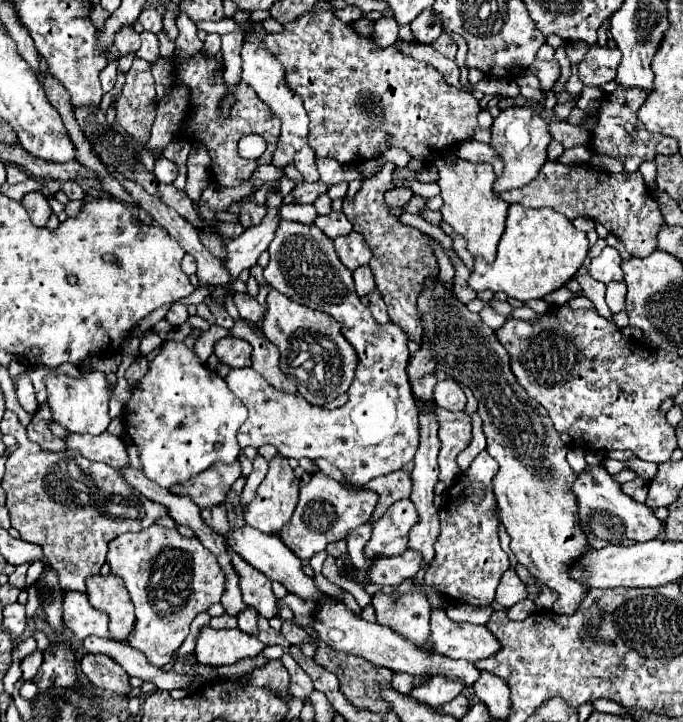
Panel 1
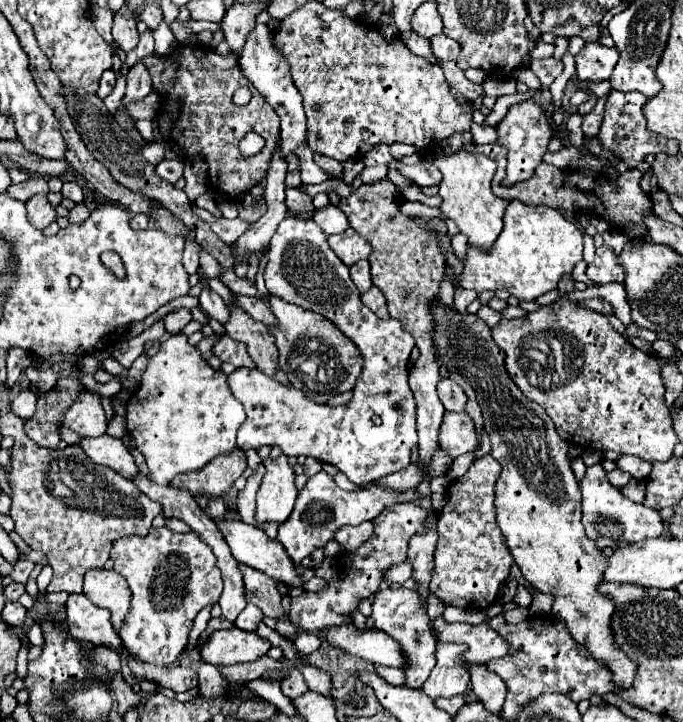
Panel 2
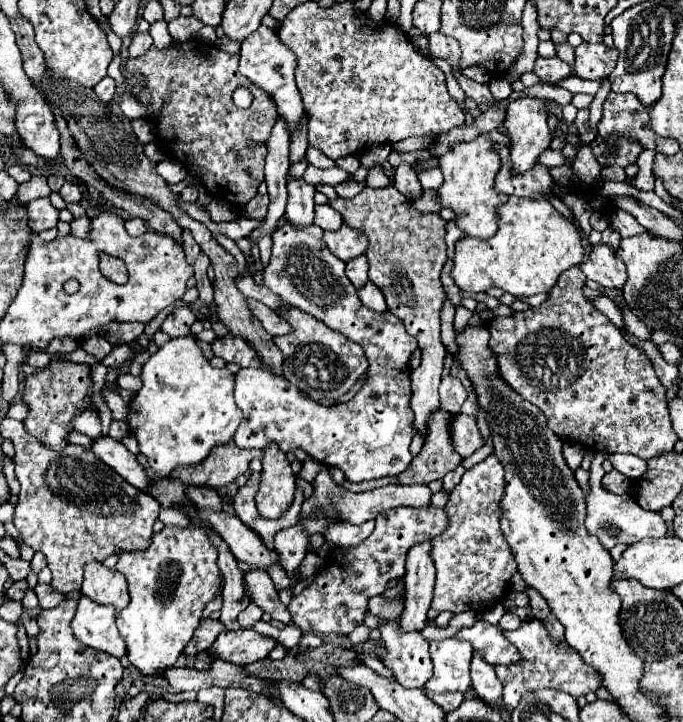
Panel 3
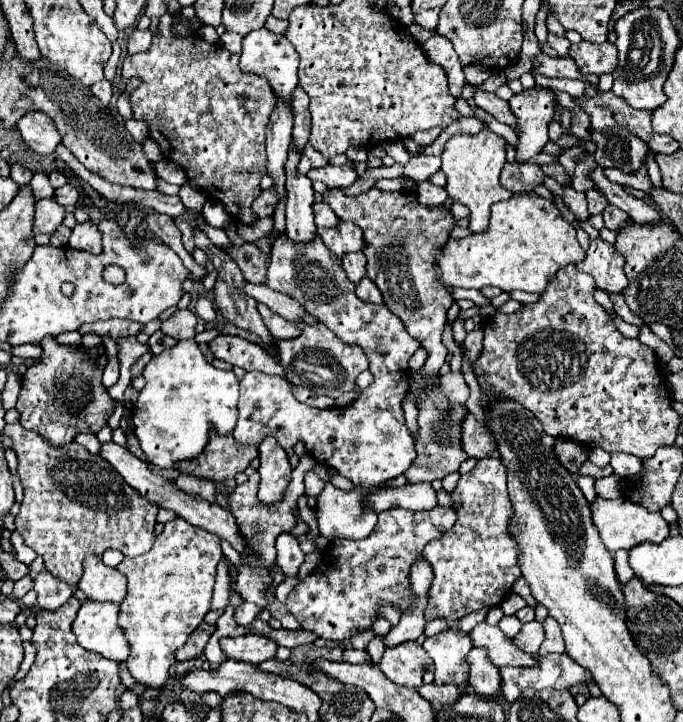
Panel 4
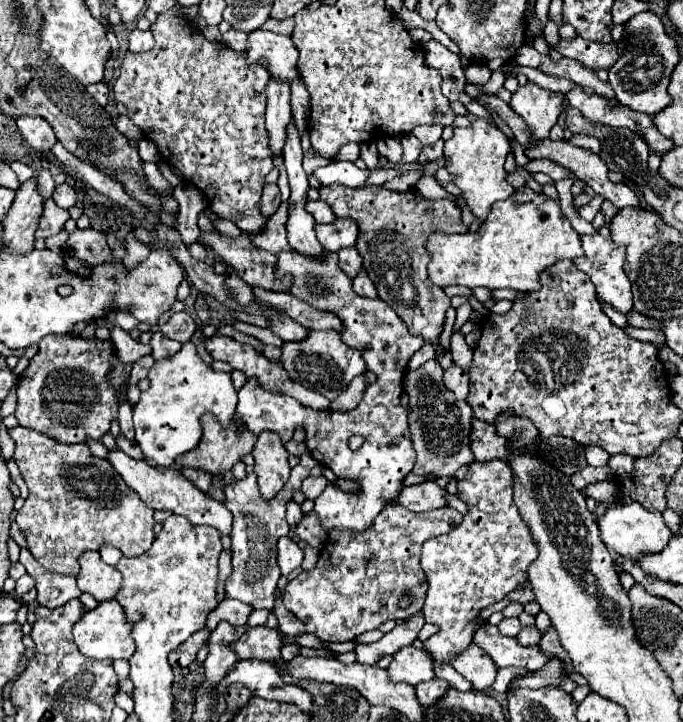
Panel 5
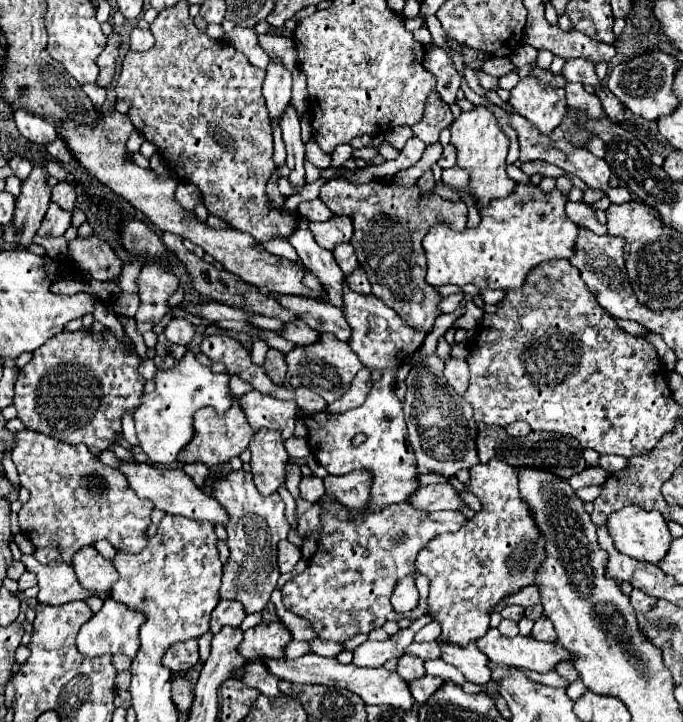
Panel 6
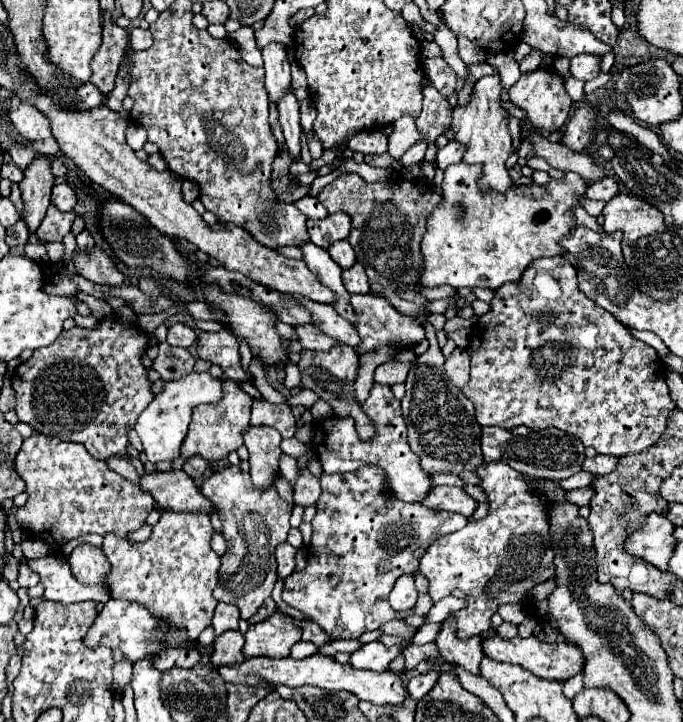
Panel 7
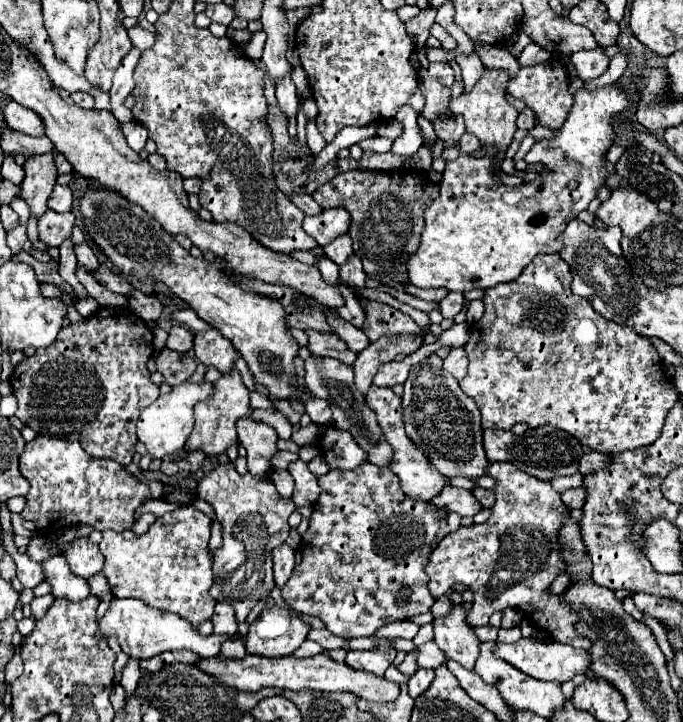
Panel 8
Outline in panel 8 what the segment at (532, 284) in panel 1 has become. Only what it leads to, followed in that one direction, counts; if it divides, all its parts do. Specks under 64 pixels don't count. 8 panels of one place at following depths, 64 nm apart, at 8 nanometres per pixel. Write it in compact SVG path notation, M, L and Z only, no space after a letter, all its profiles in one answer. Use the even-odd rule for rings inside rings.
M610 84L598 90L578 90L574 96L574 106L564 122L564 126L556 132L554 140L536 140L534 148L526 154L526 162L542 162L552 174L542 174L536 182L526 182L522 186L498 186L490 174L488 158L472 158L460 156L458 160L446 164L440 196L432 202L432 206L424 212L424 232L420 240L418 252L408 260L410 284L420 288L448 288L448 290L472 290L472 288L494 288L500 282L516 280L522 270L532 262L538 254L554 254L562 248L556 240L560 232L564 232L566 224L578 216L578 212L586 210L588 204L596 198L596 190L606 182L608 170L604 166L604 154L614 140L614 130L610 120L614 114L630 108L634 98L628 98L618 86Z

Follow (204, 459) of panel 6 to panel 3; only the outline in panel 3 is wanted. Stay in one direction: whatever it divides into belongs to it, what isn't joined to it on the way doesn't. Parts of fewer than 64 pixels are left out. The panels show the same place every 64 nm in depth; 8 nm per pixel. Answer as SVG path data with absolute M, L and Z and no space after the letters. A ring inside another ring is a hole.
M230 442L222 448L216 448L202 464L194 468L176 468L170 478L182 482L184 486L206 486L220 490L242 476L252 458L262 458L263 455L263 449L246 450Z

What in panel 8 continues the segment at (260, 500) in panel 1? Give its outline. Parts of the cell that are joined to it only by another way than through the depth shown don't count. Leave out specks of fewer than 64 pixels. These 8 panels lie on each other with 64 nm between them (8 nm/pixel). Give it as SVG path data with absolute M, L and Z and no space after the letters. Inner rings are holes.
M242 418L236 428L240 444L248 452L248 472L256 478L266 478L272 470L272 456L278 452L276 430L264 422L252 422L250 418Z

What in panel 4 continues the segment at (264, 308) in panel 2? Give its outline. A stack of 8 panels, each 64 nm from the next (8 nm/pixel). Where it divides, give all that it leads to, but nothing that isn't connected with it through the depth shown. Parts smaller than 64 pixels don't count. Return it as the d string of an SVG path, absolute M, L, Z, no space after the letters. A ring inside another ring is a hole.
M256 304L256 310L260 312L260 316L264 320L264 326L270 330L270 334L274 338L278 338L278 340L280 338L294 338L294 336L300 334L300 328L294 322L284 320L282 316L278 316L272 310L268 310L264 304Z

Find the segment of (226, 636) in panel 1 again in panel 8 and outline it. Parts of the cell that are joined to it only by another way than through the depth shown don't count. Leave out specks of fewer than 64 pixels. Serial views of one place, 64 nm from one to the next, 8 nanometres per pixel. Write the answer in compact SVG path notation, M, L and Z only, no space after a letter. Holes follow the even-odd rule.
M274 606L274 608L270 608L270 610L264 610L264 616L260 616L254 624L250 624L250 630L248 630L248 634L246 634L248 654L268 656L268 658L290 656L290 654L306 640L308 630L310 630L310 626L304 624L296 614Z

